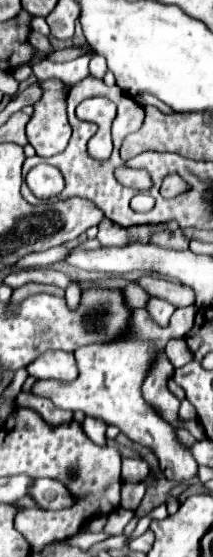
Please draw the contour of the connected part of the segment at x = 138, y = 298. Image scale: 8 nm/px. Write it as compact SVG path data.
M131 283L131 287L123 289L123 303L133 309L133 307L143 307L147 303L149 295L145 295L145 291L141 291L141 287L137 287L135 283Z

